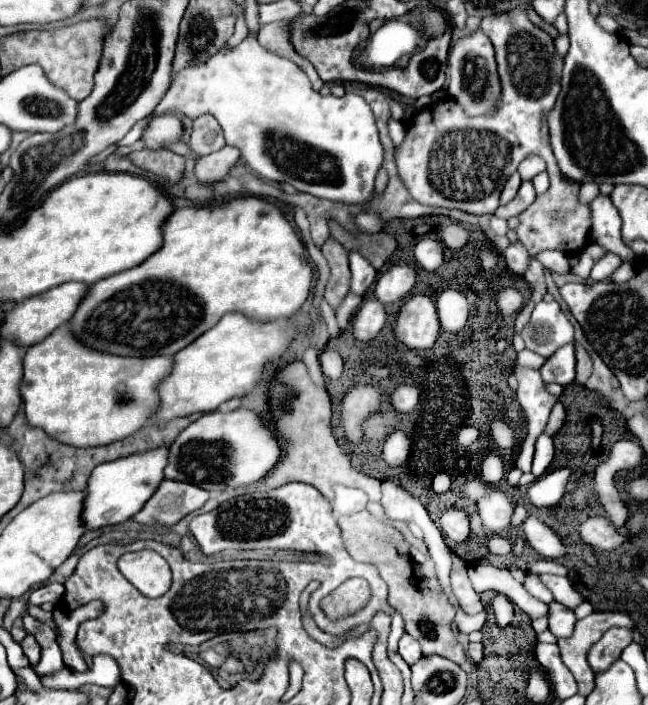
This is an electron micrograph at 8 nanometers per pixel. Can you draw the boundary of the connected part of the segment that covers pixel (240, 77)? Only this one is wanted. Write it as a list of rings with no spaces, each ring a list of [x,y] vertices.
[[[250,33],[234,49],[224,47],[206,63],[184,67],[176,75],[164,99],[158,103],[156,113],[166,113],[168,109],[180,111],[182,115],[192,119],[204,113],[214,115],[224,131],[226,143],[238,147],[242,159],[250,165],[250,169],[264,179],[278,183],[286,181],[296,191],[348,205],[366,205],[374,197],[374,181],[382,167],[384,151],[368,103],[356,93],[346,93],[344,97],[322,97],[310,87],[306,73],[302,73],[296,63],[264,49],[258,43],[256,33]]]

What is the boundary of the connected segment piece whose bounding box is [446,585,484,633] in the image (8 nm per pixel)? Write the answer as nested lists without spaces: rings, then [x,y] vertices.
[[[446,585],[446,593],[450,595],[452,605],[456,607],[456,617],[454,617],[454,623],[456,623],[458,631],[460,631],[460,633],[472,633],[472,631],[482,629],[482,625],[484,625],[484,613],[480,613],[480,615],[466,615],[466,613],[460,609],[460,605],[458,605],[456,597],[452,595],[452,591],[450,591],[450,587],[448,587],[448,585]]]

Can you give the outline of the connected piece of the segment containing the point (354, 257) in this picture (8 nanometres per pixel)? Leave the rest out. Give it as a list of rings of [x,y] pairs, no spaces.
[[[350,251],[350,271],[352,271],[350,291],[356,295],[364,295],[376,279],[376,269],[358,251]]]

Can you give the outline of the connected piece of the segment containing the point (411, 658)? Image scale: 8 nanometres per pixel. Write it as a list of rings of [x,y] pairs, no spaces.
[[[408,633],[400,639],[400,655],[408,665],[414,665],[422,657],[422,649],[420,649],[418,641],[414,637],[410,637]]]

